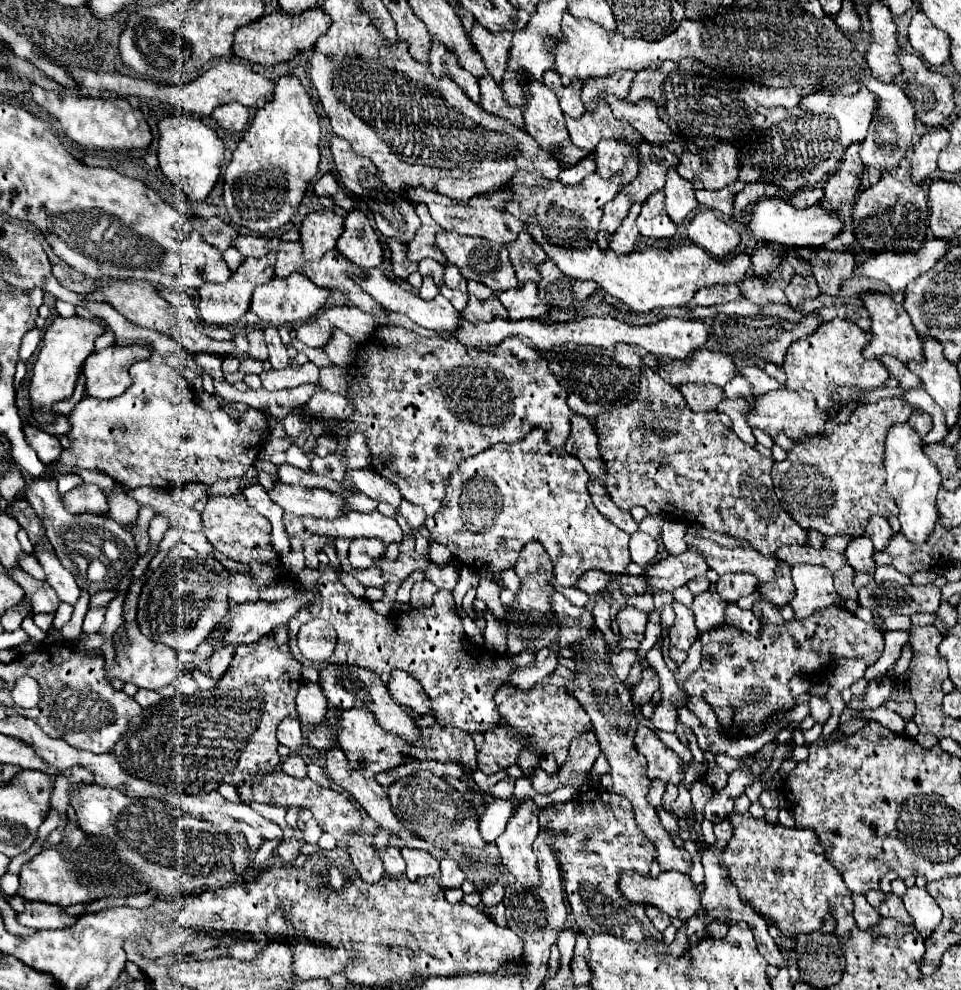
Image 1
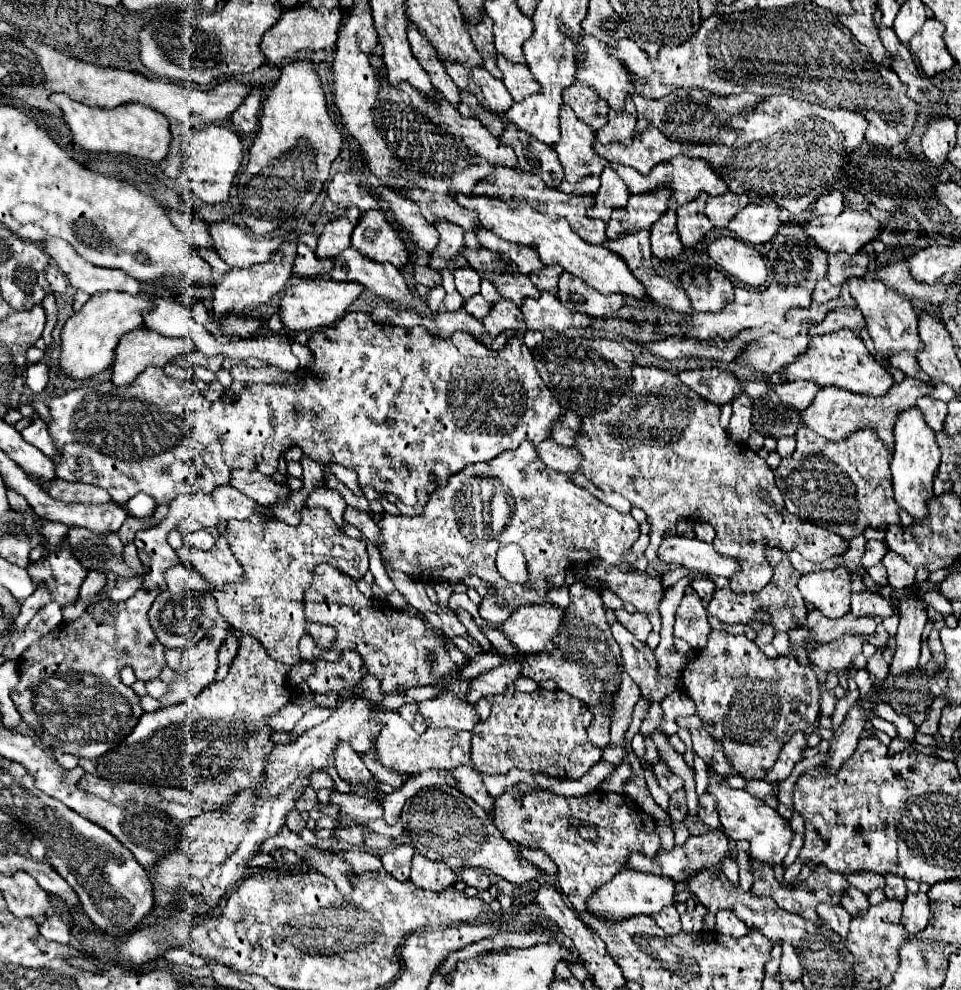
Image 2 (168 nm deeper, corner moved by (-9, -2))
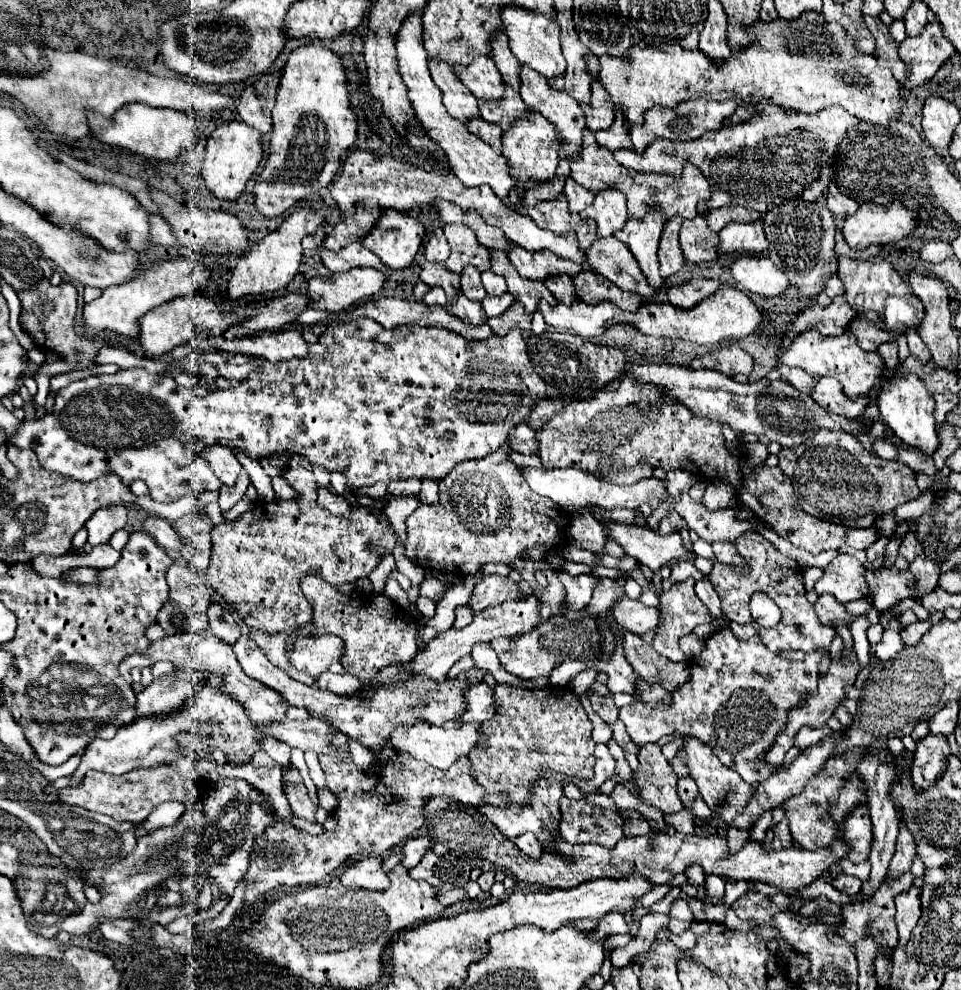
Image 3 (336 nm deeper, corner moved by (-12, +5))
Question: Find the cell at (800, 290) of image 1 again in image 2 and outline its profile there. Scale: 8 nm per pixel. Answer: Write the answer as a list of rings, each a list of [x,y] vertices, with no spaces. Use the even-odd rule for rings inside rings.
[[[826,279],[818,280],[812,292],[812,300],[817,303],[826,303],[838,298],[841,286],[833,286]]]

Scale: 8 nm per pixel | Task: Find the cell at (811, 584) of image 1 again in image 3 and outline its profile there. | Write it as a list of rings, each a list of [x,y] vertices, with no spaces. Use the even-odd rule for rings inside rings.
[[[837,555],[825,567],[823,577],[815,583],[815,593],[831,593],[839,603],[865,599],[869,595],[865,569],[865,563],[853,555]]]

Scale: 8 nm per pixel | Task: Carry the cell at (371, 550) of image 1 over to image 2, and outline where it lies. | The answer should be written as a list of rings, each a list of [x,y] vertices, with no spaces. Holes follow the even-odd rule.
[[[324,508],[302,510],[302,524],[298,526],[272,516],[252,514],[246,520],[228,522],[224,538],[244,568],[246,580],[242,584],[214,588],[218,612],[232,628],[258,638],[266,652],[284,664],[296,664],[300,660],[298,640],[310,630],[308,622],[304,622],[304,593],[312,584],[312,570],[328,562],[354,580],[360,580],[368,572],[365,542],[348,538],[334,528],[334,520]]]

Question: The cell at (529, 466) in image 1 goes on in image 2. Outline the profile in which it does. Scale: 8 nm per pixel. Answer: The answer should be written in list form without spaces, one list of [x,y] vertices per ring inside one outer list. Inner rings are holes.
[[[522,442],[520,448],[510,450],[510,452],[502,452],[502,454],[498,454],[494,460],[466,466],[462,472],[454,474],[454,476],[448,480],[448,484],[446,484],[444,488],[438,488],[436,492],[430,494],[430,502],[428,502],[424,514],[420,514],[420,516],[402,516],[402,514],[400,514],[400,516],[394,516],[394,514],[384,514],[384,516],[378,520],[378,528],[380,528],[380,556],[382,556],[382,562],[384,562],[384,568],[386,568],[386,570],[400,570],[400,572],[404,572],[404,574],[408,574],[408,576],[412,576],[412,578],[416,578],[416,580],[430,580],[430,582],[438,582],[438,580],[454,582],[454,580],[462,580],[462,578],[468,576],[468,574],[476,574],[478,578],[482,578],[484,582],[488,582],[488,584],[490,584],[490,590],[488,590],[486,598],[482,600],[480,616],[482,616],[484,620],[496,624],[496,626],[502,624],[502,620],[506,620],[506,616],[510,616],[510,612],[514,612],[514,608],[518,608],[518,606],[522,606],[522,604],[546,604],[546,598],[544,598],[544,596],[546,596],[548,588],[550,588],[550,586],[554,586],[554,588],[556,588],[556,586],[562,586],[562,584],[564,584],[564,578],[566,578],[566,574],[568,574],[568,570],[570,570],[572,566],[576,566],[576,564],[588,564],[588,562],[592,562],[592,560],[604,560],[604,562],[608,562],[608,564],[614,564],[614,566],[622,568],[624,572],[626,572],[626,570],[630,572],[632,566],[624,560],[624,554],[626,554],[628,550],[632,550],[634,542],[636,542],[638,536],[640,536],[640,526],[638,526],[638,522],[636,522],[630,514],[620,514],[618,510],[606,506],[606,504],[600,502],[596,496],[592,496],[586,488],[580,488],[578,484],[574,484],[574,480],[572,480],[568,474],[562,474],[562,472],[556,472],[556,470],[548,468],[548,466],[540,460],[540,456],[538,456],[538,452],[536,452],[536,446],[530,444],[530,442]],[[510,542],[518,544],[518,546],[522,548],[524,556],[526,556],[530,586],[512,584],[512,582],[504,580],[504,578],[500,576],[500,572],[496,570],[496,550],[498,550],[500,546],[510,544]],[[498,596],[504,598],[504,604],[502,604],[502,606],[496,602]]]

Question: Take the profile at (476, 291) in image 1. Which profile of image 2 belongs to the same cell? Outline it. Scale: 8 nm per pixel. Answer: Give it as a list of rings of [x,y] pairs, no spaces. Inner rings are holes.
[[[482,280],[482,292],[480,292],[482,296],[484,296],[484,300],[488,300],[488,302],[498,302],[500,300],[500,294],[498,294],[498,290],[492,286],[492,282],[490,280]]]

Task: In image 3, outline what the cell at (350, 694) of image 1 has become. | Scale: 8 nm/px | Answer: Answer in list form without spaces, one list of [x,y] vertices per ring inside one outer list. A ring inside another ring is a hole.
[[[335,635],[321,637],[299,637],[293,643],[293,649],[287,649],[285,657],[291,665],[301,671],[307,671],[311,677],[319,677],[331,661],[339,661],[343,651],[343,641]]]

